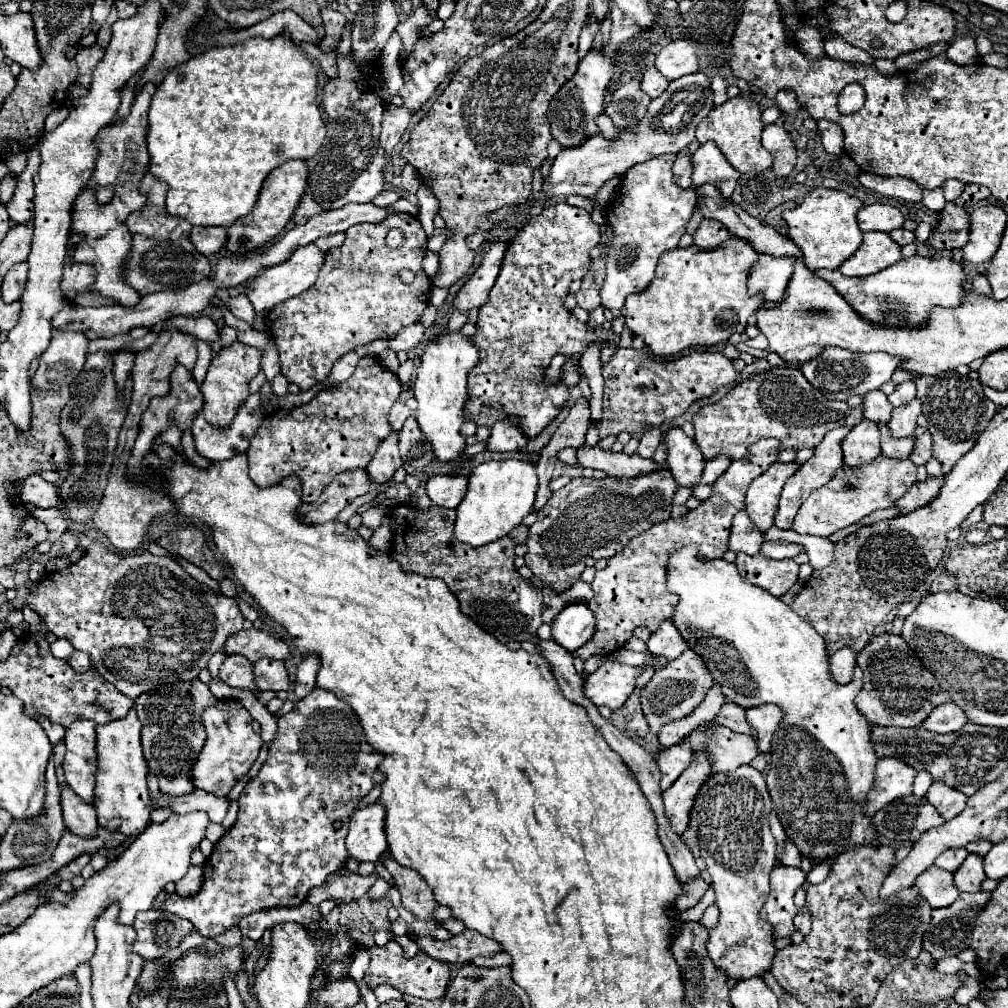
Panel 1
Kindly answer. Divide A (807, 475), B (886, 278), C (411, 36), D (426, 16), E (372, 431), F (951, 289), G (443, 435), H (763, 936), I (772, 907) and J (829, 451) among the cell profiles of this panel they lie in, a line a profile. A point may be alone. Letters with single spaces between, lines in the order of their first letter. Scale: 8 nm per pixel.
A J
B F
C D
E
G
H
I

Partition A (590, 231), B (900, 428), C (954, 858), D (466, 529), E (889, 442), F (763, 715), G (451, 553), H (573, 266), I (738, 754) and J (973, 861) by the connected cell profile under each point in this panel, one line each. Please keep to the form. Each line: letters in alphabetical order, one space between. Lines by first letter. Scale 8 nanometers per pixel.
A H
B
C
D
E
F
G
I
J

